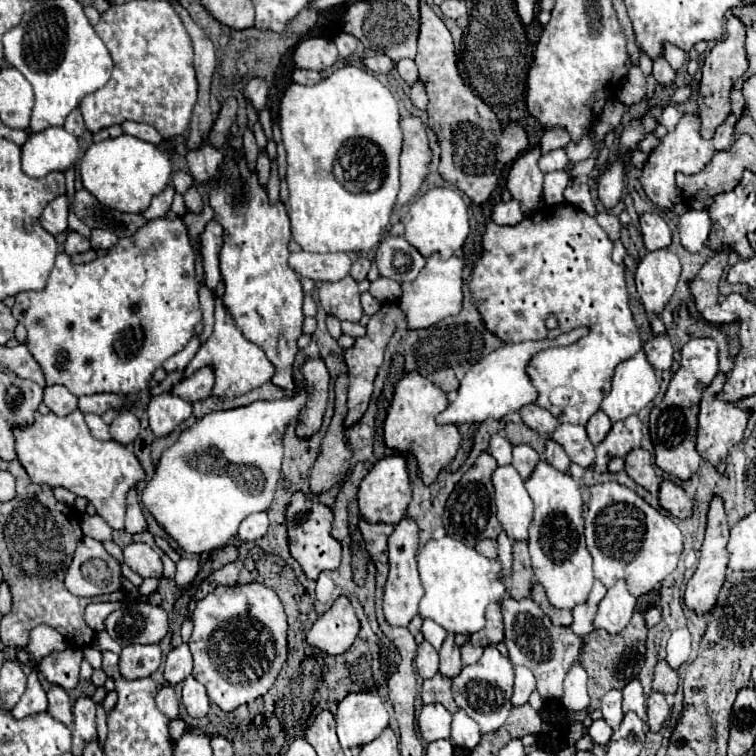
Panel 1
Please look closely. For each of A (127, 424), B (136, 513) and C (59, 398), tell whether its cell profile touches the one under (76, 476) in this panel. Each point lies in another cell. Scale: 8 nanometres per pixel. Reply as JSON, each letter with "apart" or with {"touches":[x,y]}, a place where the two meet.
{"A":{"touches":[120,442]},"B":{"touches":[125,507]},"C":{"touches":[62,416]}}

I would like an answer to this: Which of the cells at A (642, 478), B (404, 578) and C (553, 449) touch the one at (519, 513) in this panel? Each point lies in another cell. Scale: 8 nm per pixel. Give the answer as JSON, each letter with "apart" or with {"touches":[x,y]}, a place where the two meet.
{"A":"apart","B":"apart","C":"apart"}

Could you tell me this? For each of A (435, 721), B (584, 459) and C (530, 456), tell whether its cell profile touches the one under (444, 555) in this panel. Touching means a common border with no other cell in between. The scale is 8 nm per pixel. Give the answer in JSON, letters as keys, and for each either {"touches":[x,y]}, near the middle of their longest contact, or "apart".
{"A":"apart","B":"apart","C":"apart"}

